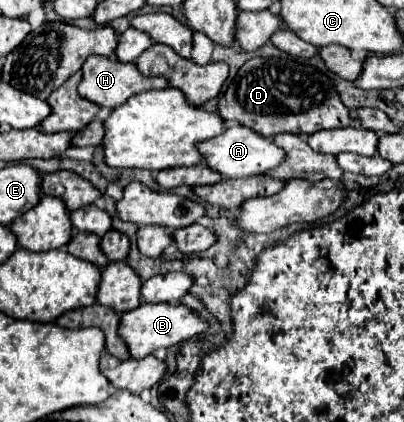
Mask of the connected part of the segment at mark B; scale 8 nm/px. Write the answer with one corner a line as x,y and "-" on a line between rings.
157,302
157,304
141,304
135,310
121,314
121,336
127,342
133,358
145,358
153,354
157,348
169,348
179,342
185,342
209,328
209,322
199,316
195,310
187,308
185,304
171,304
171,302

